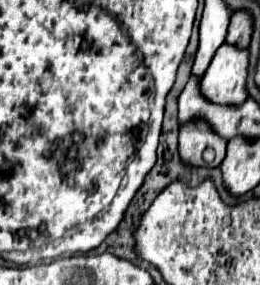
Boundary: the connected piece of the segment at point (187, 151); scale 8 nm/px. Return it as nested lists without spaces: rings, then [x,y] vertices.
[[[202,120],[184,122],[180,126],[180,156],[184,162],[192,166],[204,166],[202,152],[212,146],[216,150],[216,158],[212,166],[218,166],[226,154],[226,138],[218,138],[210,126],[204,126]]]

